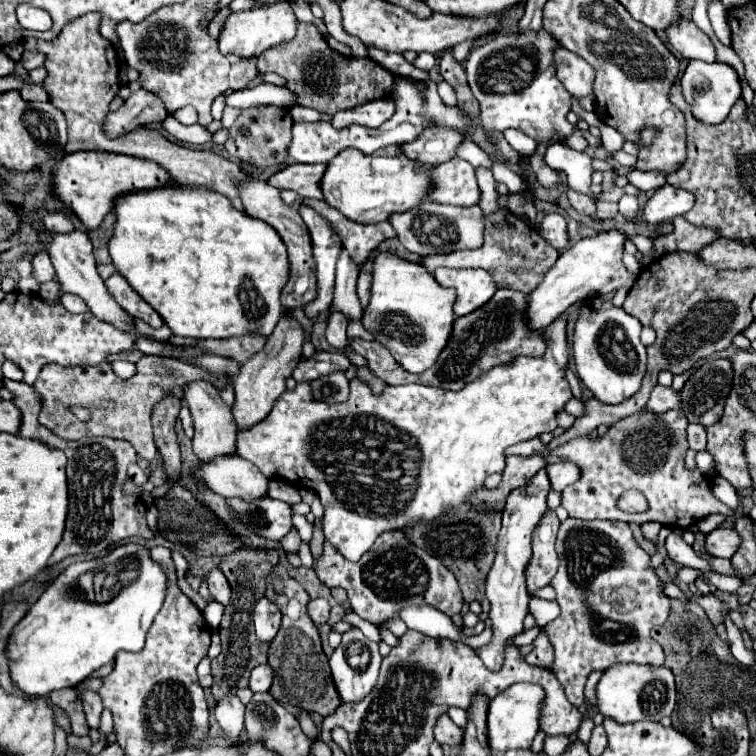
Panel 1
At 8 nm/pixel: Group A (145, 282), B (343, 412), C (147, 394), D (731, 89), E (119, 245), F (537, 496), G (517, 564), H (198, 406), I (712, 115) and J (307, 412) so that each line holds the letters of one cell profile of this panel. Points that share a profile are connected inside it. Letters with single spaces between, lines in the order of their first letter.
A E
B J
C
D I
F G
H

